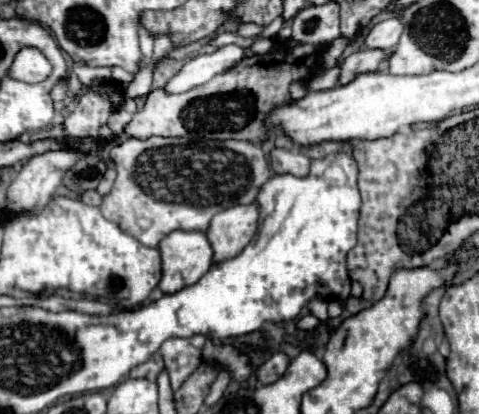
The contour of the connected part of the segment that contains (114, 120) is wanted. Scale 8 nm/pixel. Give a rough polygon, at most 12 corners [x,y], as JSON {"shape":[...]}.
{"shape":[[116,109],[108,119],[114,135],[120,135],[130,121],[132,113]]}

